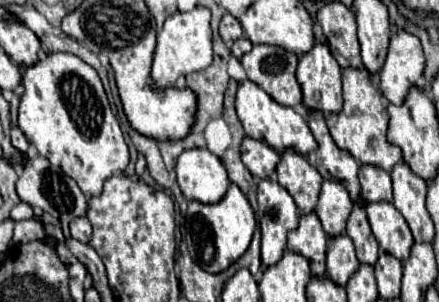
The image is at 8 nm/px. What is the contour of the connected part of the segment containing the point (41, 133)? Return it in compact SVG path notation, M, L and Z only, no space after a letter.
M47 54L37 64L25 68L21 82L25 86L25 92L19 106L19 128L27 140L35 146L39 156L47 158L53 166L59 166L67 176L71 176L87 198L99 196L103 192L105 180L113 174L121 174L129 164L129 150L117 116L111 112L99 74L73 54Z

